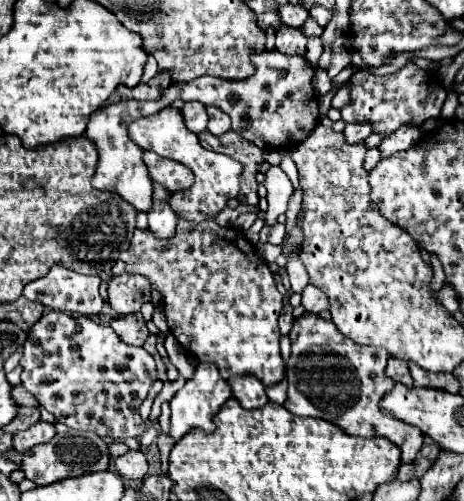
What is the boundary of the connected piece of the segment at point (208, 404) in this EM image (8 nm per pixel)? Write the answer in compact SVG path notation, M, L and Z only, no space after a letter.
M196 366L194 378L190 382L186 382L176 396L170 400L170 432L168 436L172 436L174 440L180 440L182 436L186 436L192 430L202 430L206 434L212 434L214 430L214 414L220 410L220 406L230 398L230 386L226 380L222 380L222 376L218 374L218 370L214 370L214 366Z

